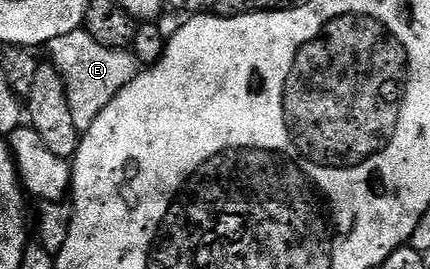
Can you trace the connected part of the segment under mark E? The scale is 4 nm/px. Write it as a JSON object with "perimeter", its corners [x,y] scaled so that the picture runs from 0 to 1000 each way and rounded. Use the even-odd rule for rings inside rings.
{"perimeter":[[[195,104],[119,149],[109,197],[112,227],[151,301],[165,446],[174,446],[174,476],[184,491],[207,483],[212,461],[221,461],[230,416],[240,416],[240,401],[249,401],[249,387],[323,271],[323,234],[307,193],[298,182],[249,178],[214,141]]]}

